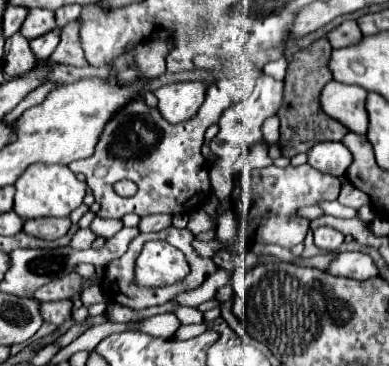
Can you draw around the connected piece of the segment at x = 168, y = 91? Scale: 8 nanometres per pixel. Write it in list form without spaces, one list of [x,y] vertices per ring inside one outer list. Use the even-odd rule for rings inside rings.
[[[177,82],[153,92],[159,100],[157,110],[169,124],[181,124],[197,114],[205,100],[203,82]]]

